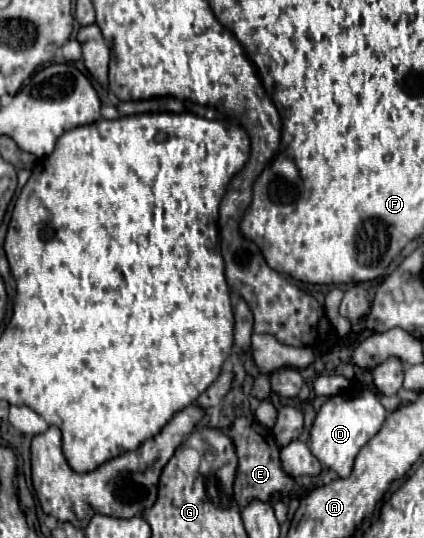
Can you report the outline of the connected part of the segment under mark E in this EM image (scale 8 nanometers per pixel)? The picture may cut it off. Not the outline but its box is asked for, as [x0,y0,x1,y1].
[229,417,295,507]

